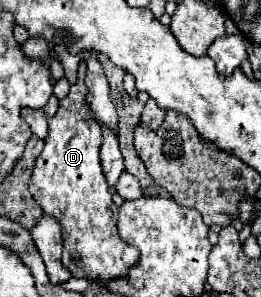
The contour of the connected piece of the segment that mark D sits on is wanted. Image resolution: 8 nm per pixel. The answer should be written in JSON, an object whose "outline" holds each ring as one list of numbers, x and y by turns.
{"outline":[[79,64,77,82,69,94,59,100,57,114,49,120,49,134,43,152,35,160,29,180,29,192,43,212,61,224,63,232,63,266,77,278,95,280,127,276,127,268,139,260,139,250,119,238,117,206,111,198,111,188,101,172,101,126,93,120,85,102,87,86,83,82,87,64]]}

